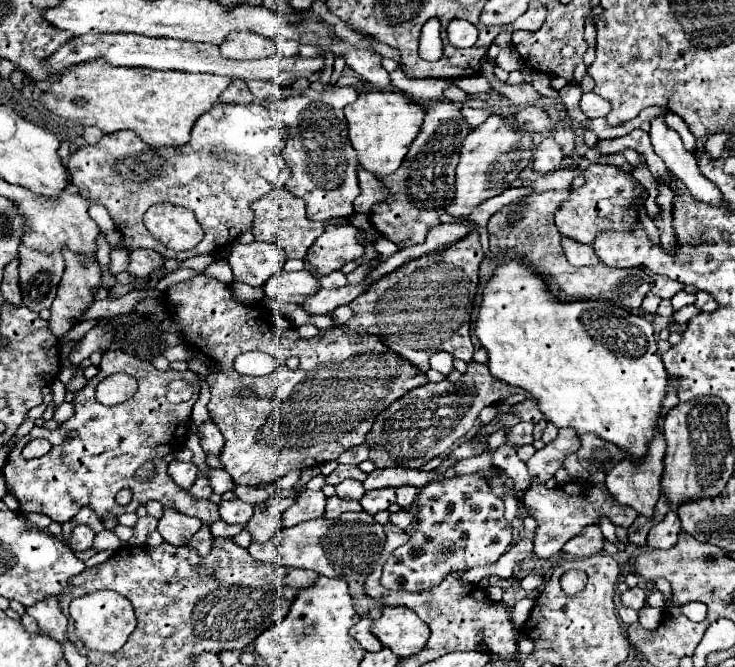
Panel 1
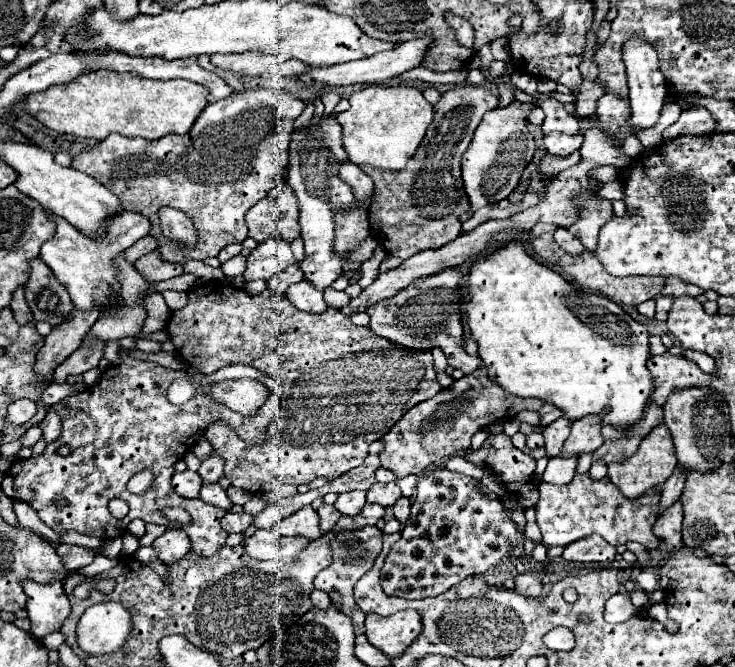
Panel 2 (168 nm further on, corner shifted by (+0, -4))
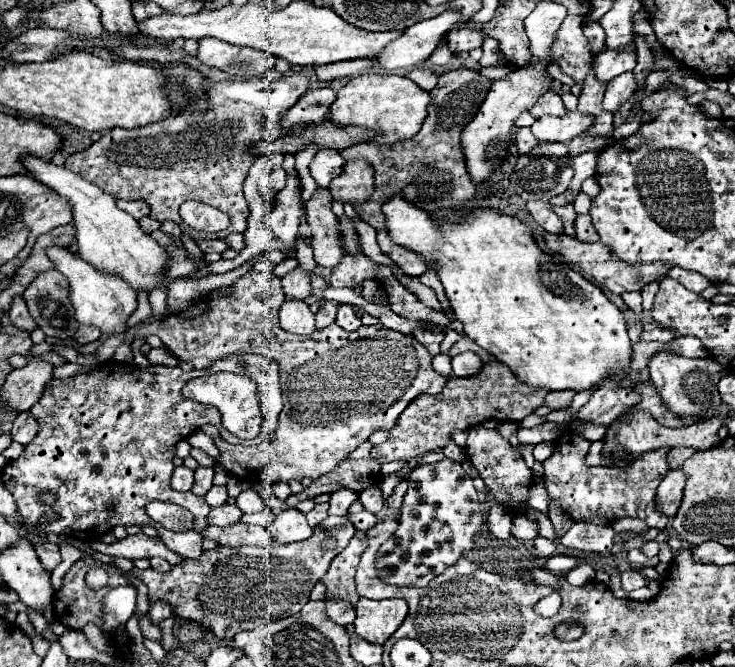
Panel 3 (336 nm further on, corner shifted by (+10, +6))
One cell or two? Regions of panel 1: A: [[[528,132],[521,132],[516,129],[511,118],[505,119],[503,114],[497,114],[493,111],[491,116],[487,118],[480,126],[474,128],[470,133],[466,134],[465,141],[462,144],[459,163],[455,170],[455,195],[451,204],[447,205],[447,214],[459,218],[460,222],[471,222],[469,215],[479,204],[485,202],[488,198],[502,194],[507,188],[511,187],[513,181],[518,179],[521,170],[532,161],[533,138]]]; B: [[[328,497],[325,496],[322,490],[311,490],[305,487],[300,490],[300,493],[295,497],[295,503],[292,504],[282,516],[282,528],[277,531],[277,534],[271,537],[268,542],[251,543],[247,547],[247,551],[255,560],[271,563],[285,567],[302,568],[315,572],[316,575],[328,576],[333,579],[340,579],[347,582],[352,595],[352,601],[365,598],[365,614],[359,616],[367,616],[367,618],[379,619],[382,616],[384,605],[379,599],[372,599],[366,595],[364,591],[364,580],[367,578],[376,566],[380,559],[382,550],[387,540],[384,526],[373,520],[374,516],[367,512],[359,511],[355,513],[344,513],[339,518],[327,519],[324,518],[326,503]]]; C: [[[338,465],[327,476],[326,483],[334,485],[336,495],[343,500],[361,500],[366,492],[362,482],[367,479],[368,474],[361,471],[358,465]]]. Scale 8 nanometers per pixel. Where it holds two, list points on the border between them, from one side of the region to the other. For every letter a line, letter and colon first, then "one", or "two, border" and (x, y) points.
A: one
B: two, border (323, 517), (306, 519), (282, 528)
C: two, border (361, 483), (356, 479), (347, 478), (334, 485)

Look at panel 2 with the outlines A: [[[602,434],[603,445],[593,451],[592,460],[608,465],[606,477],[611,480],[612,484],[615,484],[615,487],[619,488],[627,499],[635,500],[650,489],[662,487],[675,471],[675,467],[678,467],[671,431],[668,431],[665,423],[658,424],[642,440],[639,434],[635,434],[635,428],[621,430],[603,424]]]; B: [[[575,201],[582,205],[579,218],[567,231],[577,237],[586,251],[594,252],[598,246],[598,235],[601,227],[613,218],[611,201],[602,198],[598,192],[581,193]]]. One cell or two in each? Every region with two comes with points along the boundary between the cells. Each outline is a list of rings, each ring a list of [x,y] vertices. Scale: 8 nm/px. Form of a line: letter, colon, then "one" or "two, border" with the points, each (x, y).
A: two, border (641, 440), (636, 450), (629, 456), (620, 461), (611, 461), (607, 464)
B: one

